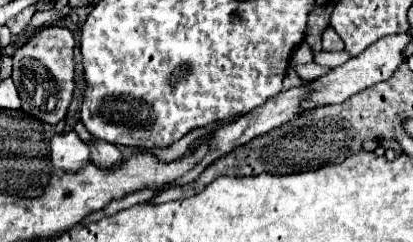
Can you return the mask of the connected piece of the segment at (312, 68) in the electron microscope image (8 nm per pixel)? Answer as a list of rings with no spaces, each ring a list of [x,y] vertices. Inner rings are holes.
[[[309,62],[309,64],[301,64],[301,66],[295,66],[295,72],[303,78],[303,82],[311,82],[323,74],[327,74],[331,68],[329,66],[319,66],[315,62]]]

